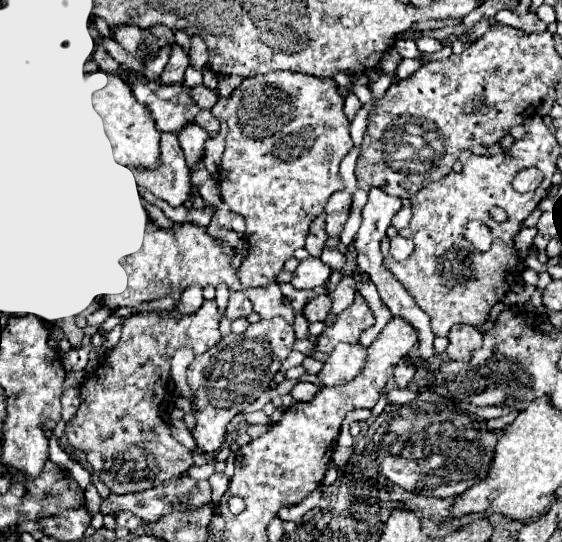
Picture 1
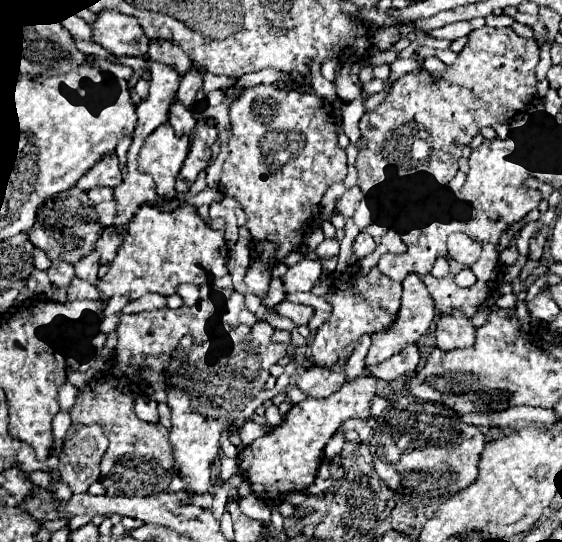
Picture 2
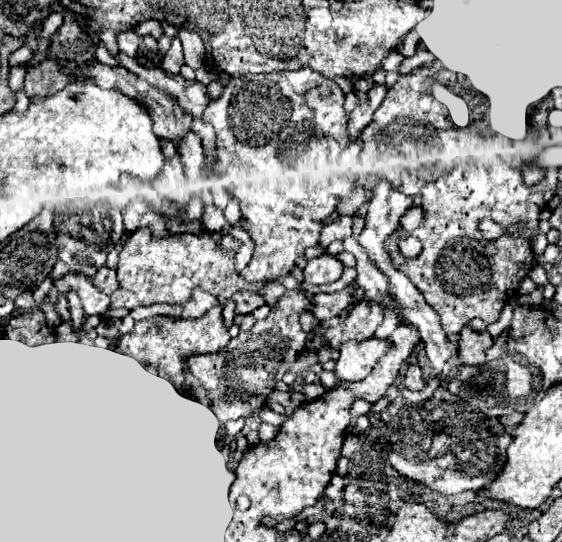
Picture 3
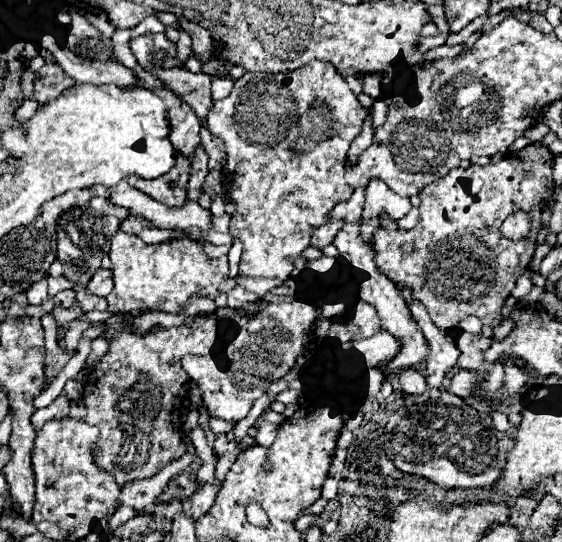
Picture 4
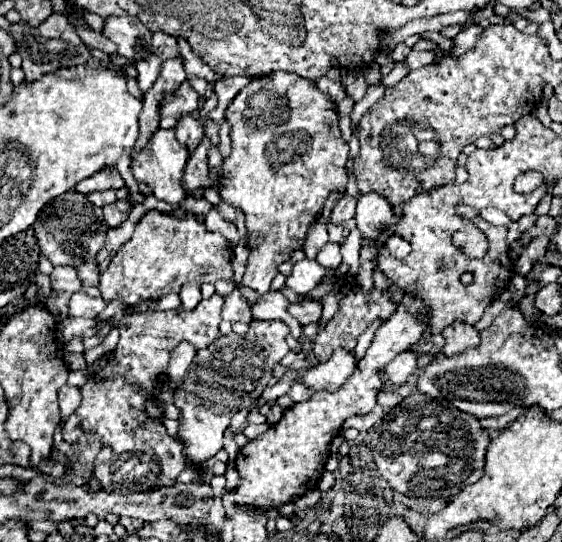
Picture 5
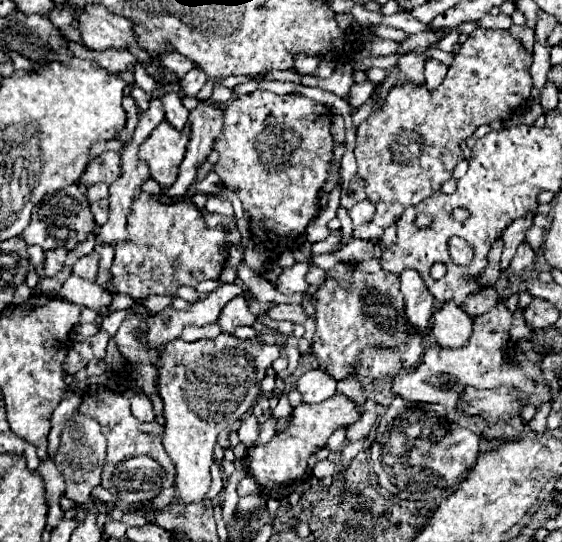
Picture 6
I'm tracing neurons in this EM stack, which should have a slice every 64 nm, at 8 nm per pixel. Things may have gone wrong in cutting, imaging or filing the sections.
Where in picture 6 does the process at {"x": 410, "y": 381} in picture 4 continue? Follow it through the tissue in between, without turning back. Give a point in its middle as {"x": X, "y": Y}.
{"x": 360, "y": 320}

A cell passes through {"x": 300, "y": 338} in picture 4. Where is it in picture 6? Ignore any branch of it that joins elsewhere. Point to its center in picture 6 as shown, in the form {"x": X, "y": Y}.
{"x": 195, "y": 380}

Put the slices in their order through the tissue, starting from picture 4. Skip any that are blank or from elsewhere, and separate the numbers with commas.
4, 3, 1, 5, 2, 6

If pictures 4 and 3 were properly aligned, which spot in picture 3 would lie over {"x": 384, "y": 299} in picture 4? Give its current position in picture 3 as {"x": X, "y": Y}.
{"x": 390, "y": 298}

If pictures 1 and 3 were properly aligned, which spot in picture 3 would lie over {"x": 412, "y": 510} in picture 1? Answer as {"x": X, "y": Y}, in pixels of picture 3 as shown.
{"x": 418, "y": 509}

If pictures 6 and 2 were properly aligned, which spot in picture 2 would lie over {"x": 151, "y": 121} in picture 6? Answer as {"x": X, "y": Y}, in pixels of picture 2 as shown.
{"x": 151, "y": 121}

